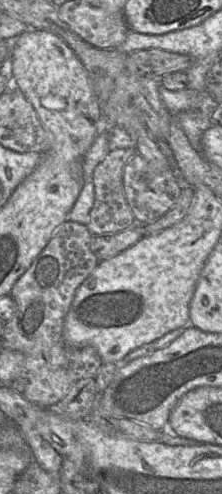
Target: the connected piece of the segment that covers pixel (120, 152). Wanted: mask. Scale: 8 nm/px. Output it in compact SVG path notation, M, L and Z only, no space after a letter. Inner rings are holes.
M135 148L113 150L96 166L91 178L95 186L95 200L87 224L93 236L118 233L138 224L127 202L123 185L123 169L136 153Z

